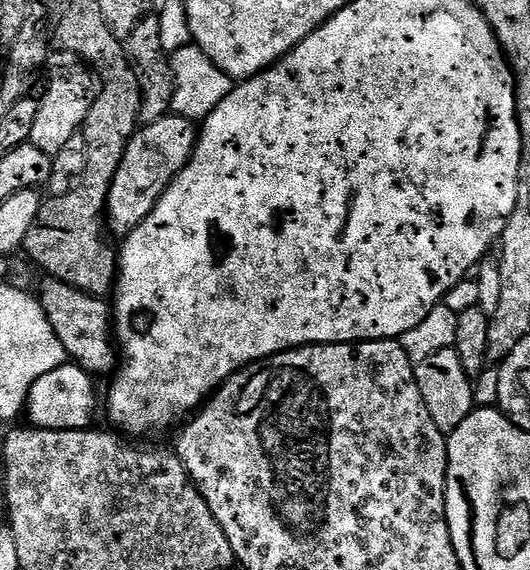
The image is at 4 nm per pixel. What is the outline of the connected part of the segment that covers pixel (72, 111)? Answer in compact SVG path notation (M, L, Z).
M68 52L50 53L43 70L45 88L39 98L37 119L33 122L33 134L30 143L52 156L70 145L70 140L82 129L82 124L88 116L92 105L95 82L92 73L78 57Z

